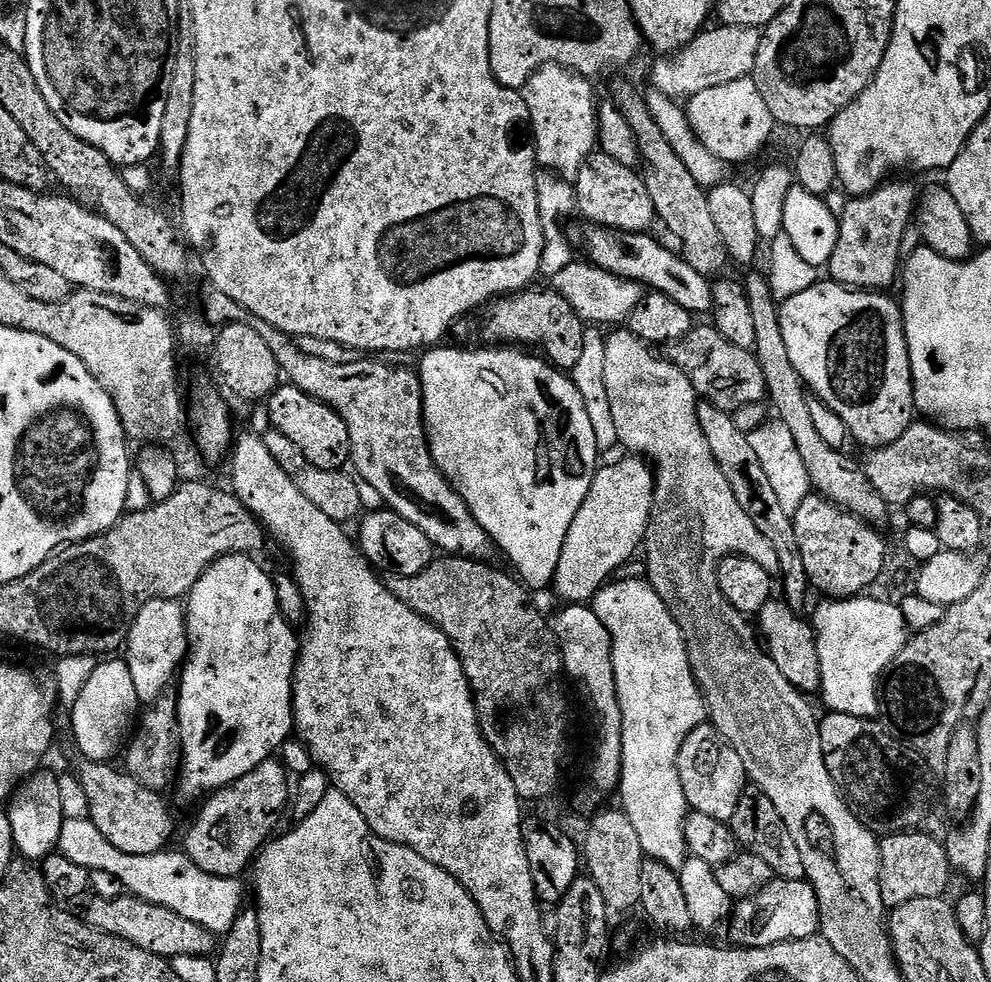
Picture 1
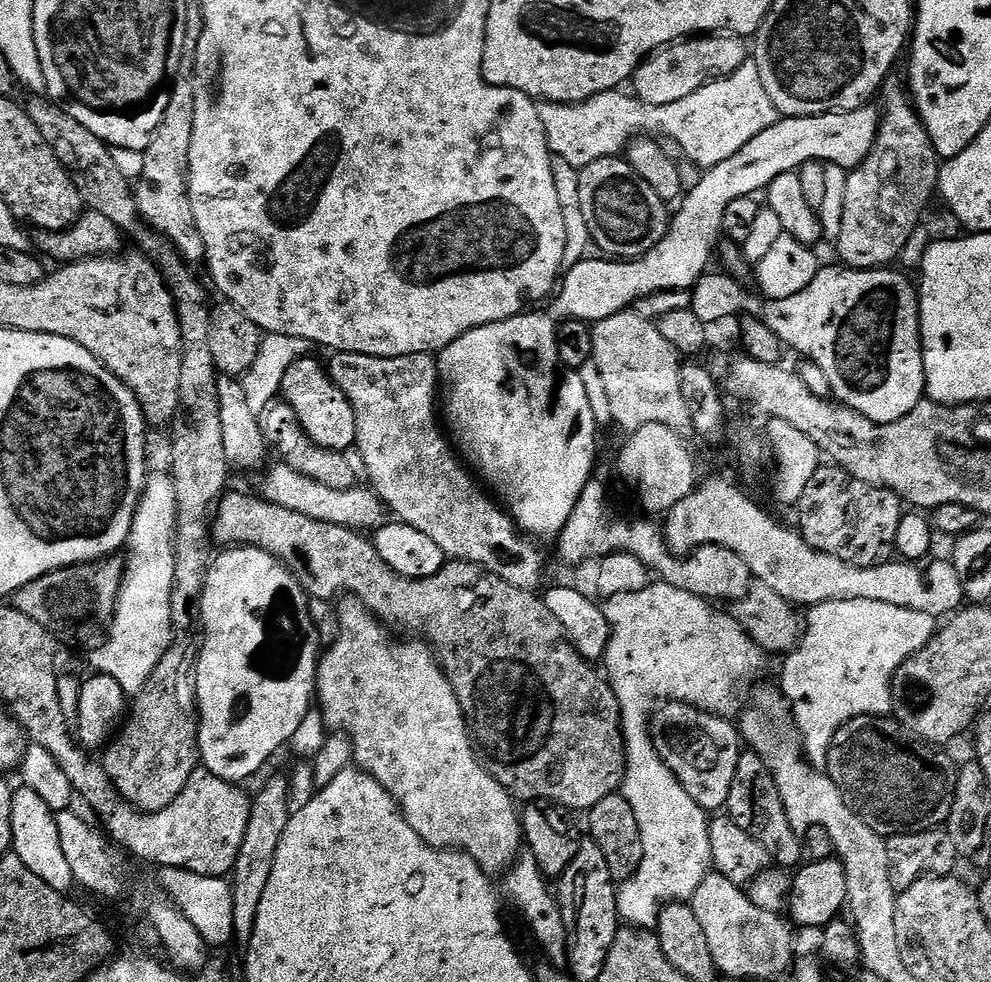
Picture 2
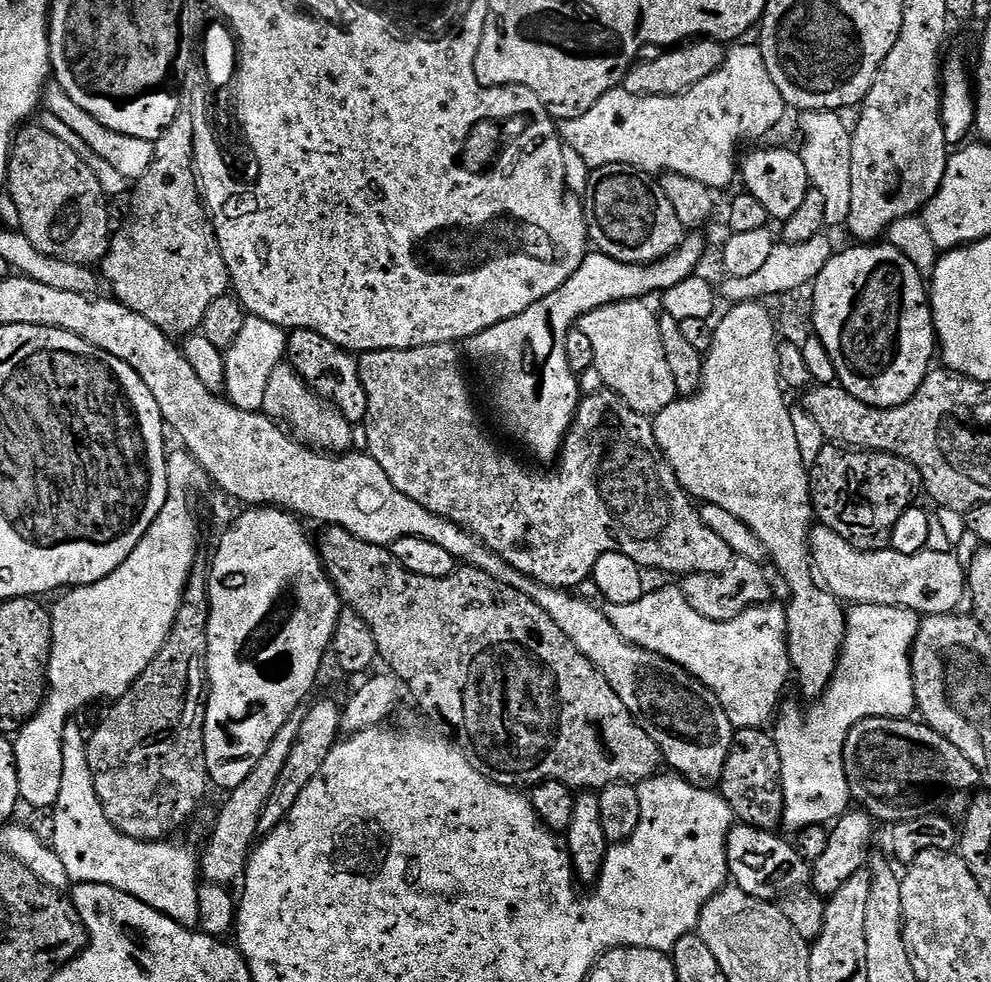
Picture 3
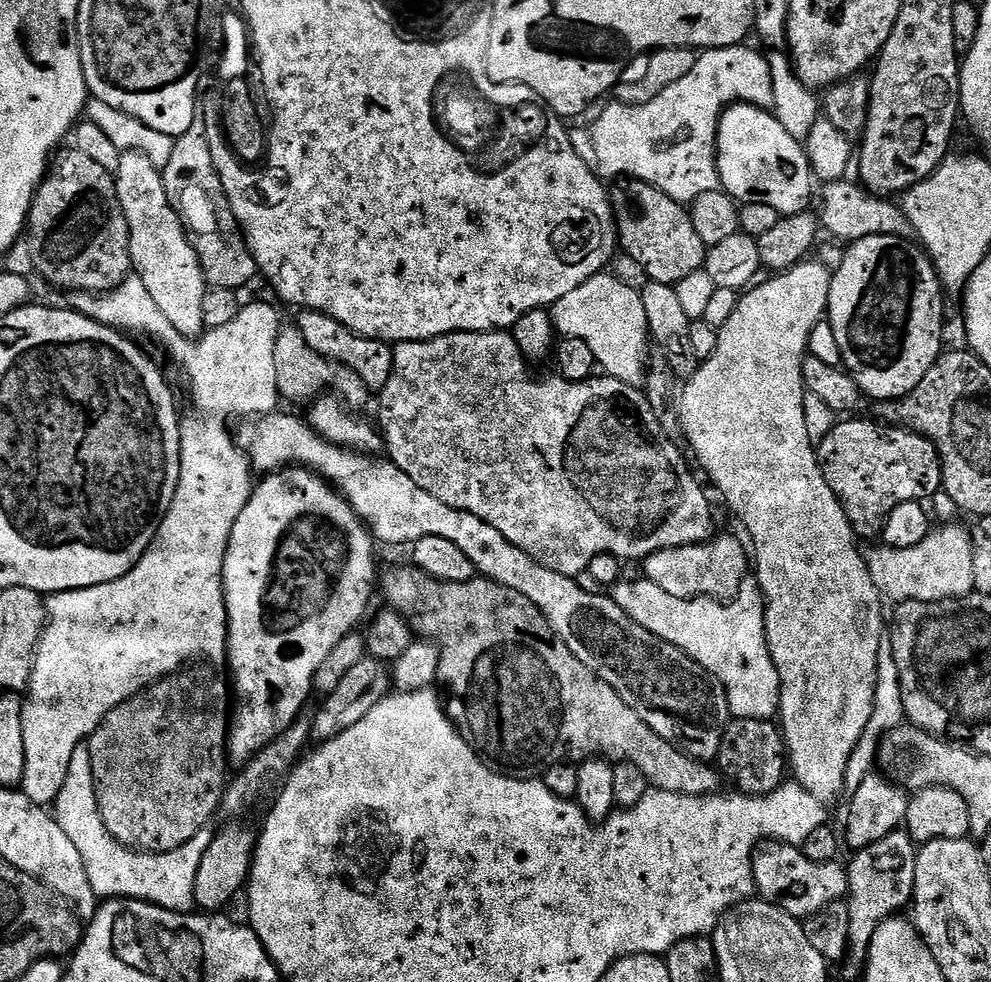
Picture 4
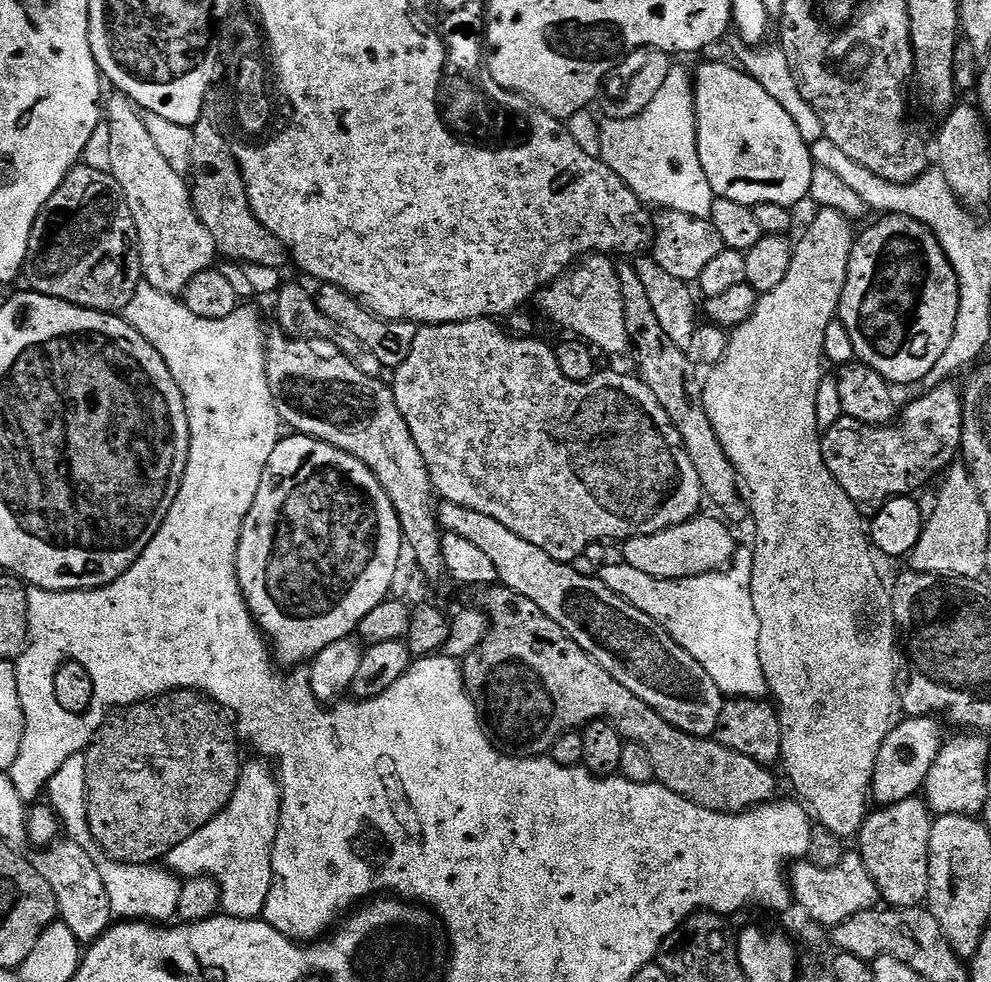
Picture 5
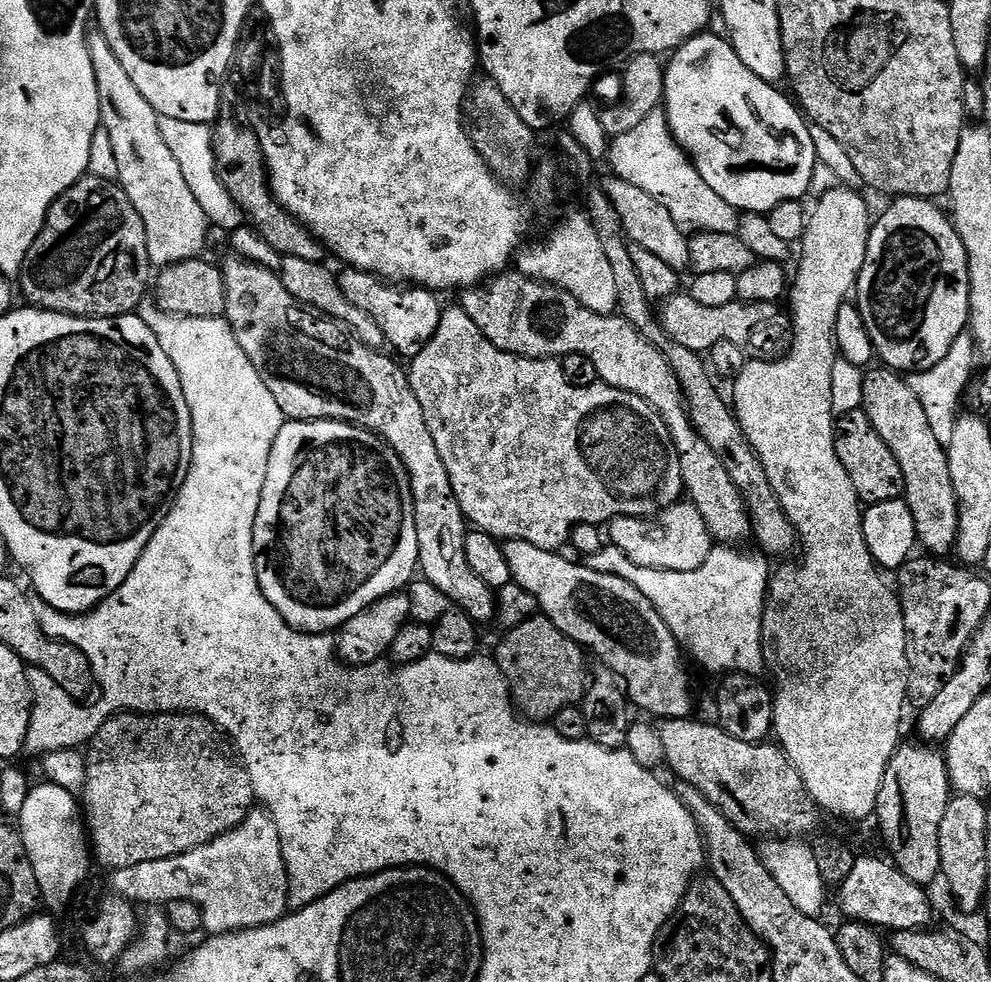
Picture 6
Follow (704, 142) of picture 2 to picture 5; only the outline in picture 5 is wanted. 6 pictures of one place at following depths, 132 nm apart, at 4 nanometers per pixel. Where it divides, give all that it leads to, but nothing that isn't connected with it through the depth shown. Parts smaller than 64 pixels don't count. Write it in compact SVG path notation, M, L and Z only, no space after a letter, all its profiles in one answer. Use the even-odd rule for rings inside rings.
M673 66L654 102L634 118L611 118L601 127L600 159L645 205L709 219L718 197L702 170L696 133L696 86L693 73Z

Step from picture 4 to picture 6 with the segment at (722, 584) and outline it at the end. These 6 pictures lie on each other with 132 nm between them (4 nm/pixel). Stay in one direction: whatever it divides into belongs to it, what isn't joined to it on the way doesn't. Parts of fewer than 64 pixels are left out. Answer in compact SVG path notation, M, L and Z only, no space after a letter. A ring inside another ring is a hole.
M677 502L654 516L619 516L606 528L610 544L634 562L652 570L698 570L710 558L714 541L702 514L691 502Z

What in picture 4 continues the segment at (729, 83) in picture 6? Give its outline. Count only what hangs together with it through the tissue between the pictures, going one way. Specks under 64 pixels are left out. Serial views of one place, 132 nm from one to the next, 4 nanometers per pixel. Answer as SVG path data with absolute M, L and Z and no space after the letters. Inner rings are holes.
M729 104L724 109L724 113L720 116L720 125L716 131L716 169L720 175L720 188L727 192L733 200L740 204L753 204L754 202L762 202L762 206L774 206L774 210L778 210L781 216L792 216L795 212L805 211L809 207L808 199L813 199L814 188L812 192L812 184L814 185L814 177L811 164L808 161L805 152L805 145L801 141L795 140L786 132L782 123L778 122L778 118L773 115L767 108L755 108L752 104Z

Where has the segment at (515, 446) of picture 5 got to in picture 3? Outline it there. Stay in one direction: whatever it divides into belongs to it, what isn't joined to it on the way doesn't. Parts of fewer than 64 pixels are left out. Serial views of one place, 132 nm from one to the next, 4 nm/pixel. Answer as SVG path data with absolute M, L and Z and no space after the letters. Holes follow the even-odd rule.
M431 344L406 350L365 352L359 357L362 386L366 386L368 395L368 409L363 422L369 434L367 455L372 456L374 462L378 462L378 466L382 466L382 470L386 470L386 478L390 478L390 482L394 482L394 486L398 486L398 490L402 494L406 494L406 498L418 502L418 506L430 510L430 514L438 514L442 518L454 522L459 528L466 529L477 540L482 541L491 552L498 554L498 558L502 558L502 562L514 566L514 570L518 570L524 576L529 576L531 580L537 580L539 584L545 584L548 588L576 590L584 579L587 581L591 577L595 562L607 552L626 554L630 558L634 558L634 562L638 562L641 569L644 570L657 568L660 572L677 572L677 577L680 578L690 574L718 574L732 565L734 559L732 547L726 542L722 542L722 538L718 538L718 534L714 534L714 530L710 530L710 526L706 526L706 522L702 522L697 501L685 492L678 482L670 462L666 462L664 452L654 438L652 420L649 417L634 411L615 392L601 390L585 395L576 408L576 416L572 420L568 437L564 439L562 455L555 465L555 467L557 466L556 472L531 472L522 461L515 460L510 453L504 452L500 456L495 442L484 433L484 428L480 425L480 416L476 413L475 406L472 405L472 396L468 393L468 380L464 377L464 364L460 361L458 349L456 344Z

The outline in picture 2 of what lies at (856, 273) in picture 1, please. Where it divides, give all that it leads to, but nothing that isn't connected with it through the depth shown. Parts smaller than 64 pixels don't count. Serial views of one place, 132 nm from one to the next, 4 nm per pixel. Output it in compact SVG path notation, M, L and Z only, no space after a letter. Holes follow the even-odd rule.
M895 78L889 79L882 89L884 95L884 108L882 107L882 119L880 121L880 129L876 135L876 141L872 147L870 155L861 162L858 167L851 169L848 172L848 181L846 182L845 209L842 212L842 232L834 241L834 248L840 251L839 263L845 268L886 268L895 265L899 261L902 254L902 246L906 246L910 234L914 234L914 230L921 227L924 216L924 211L928 208L928 203L931 202L932 196L937 195L938 185L940 182L940 169L942 167L941 157L937 156L936 148L930 142L930 134L926 130L924 124L920 120L920 116L916 113L916 106L912 103L912 97L909 89L904 88Z

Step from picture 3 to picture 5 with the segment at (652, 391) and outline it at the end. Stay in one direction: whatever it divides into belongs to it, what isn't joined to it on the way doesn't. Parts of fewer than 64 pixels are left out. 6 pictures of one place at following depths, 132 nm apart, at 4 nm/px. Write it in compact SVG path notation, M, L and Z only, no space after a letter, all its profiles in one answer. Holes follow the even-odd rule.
M593 254L581 259L571 270L560 276L559 279L552 281L547 288L540 289L538 301L540 308L557 324L560 328L565 328L565 333L587 342L593 349L601 353L609 352L616 356L619 352L627 353L630 345L626 334L626 310L622 308L622 288L618 282L616 264L607 255Z

